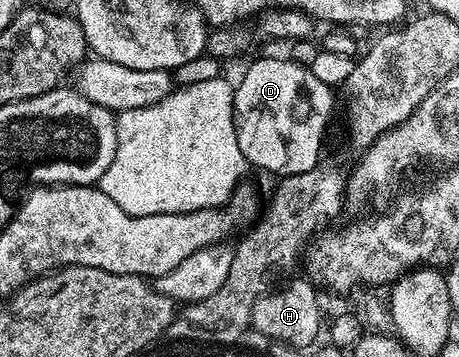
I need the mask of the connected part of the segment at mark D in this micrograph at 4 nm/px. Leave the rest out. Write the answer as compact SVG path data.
M263 57L255 60L245 71L241 81L237 81L233 93L233 120L235 121L236 141L246 162L269 171L273 177L284 177L295 173L307 173L322 158L321 138L325 126L333 115L334 88L315 81L304 62L292 63L289 59Z

